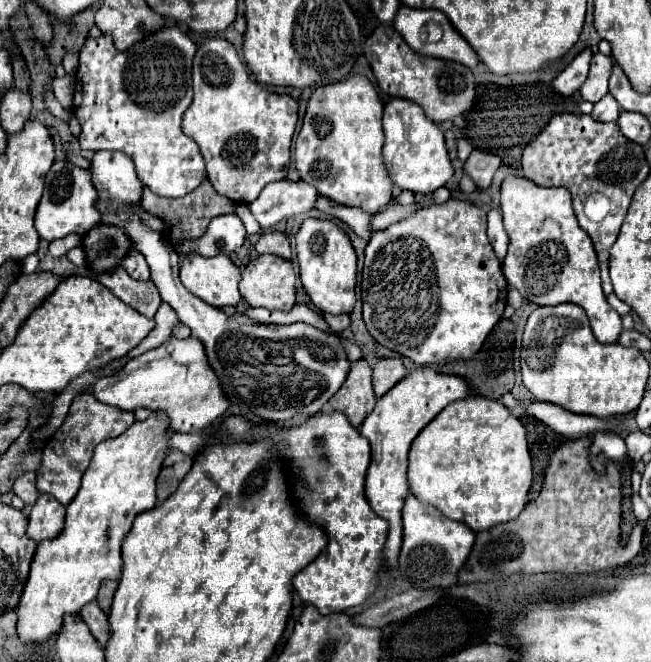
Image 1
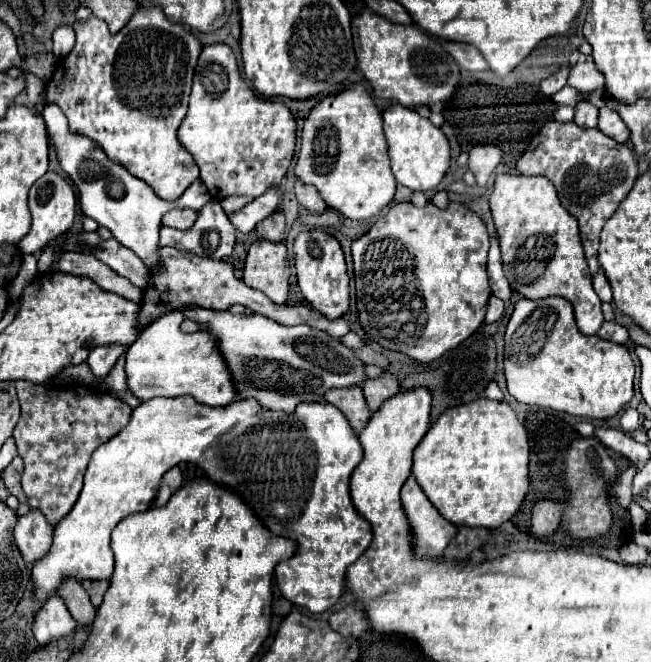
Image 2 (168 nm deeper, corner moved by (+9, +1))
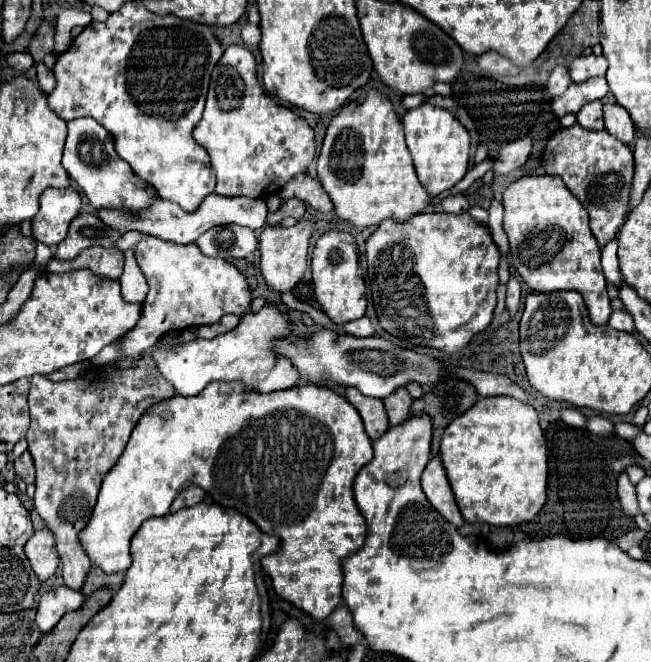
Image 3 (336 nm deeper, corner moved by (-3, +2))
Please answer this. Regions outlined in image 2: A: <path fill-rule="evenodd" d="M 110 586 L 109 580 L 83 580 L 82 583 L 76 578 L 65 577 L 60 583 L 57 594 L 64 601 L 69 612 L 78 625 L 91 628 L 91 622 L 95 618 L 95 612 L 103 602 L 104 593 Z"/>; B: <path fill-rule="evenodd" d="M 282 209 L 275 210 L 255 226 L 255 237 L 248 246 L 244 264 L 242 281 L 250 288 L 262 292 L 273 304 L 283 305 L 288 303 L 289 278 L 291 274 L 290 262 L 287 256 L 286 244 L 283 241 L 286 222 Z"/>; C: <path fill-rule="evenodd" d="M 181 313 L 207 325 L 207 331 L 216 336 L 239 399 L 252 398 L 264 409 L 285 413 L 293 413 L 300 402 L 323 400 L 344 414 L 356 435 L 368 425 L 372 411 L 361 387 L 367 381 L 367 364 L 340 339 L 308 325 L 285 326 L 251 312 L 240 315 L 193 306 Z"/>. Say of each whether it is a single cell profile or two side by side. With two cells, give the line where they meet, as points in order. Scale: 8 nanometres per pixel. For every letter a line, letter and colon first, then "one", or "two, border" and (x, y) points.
A: two, border (81, 583), (89, 597), (89, 601), (96, 609)
B: two, border (254, 238), (263, 237), (274, 241), (281, 241)
C: two, border (360, 387), (330, 388), (323, 395), (322, 399)

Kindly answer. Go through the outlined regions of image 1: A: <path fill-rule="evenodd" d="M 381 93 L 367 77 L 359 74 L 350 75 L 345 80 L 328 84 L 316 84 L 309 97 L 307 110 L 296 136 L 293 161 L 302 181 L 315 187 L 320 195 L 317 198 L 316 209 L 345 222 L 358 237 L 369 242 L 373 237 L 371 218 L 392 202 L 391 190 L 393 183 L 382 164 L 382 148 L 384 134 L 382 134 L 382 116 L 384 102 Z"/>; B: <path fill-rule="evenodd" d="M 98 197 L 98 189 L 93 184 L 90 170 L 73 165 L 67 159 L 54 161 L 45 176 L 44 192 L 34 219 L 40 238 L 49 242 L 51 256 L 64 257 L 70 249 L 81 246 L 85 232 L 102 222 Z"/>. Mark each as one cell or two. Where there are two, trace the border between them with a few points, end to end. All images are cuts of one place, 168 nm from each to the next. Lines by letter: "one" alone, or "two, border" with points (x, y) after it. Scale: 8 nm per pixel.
A: two, border (320, 195), (328, 197), (335, 202), (360, 206), (372, 214)
B: two, border (81, 236), (76, 233), (69, 233), (53, 238), (49, 242)

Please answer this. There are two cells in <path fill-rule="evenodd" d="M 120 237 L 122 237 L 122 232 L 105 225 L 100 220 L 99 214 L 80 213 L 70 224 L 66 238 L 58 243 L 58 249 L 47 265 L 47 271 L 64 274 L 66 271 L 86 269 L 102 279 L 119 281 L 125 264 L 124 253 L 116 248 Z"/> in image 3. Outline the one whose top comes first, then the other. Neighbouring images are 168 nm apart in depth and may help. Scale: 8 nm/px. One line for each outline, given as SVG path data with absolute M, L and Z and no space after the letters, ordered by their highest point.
M80 213L70 224L66 238L58 243L54 258L76 259L84 249L91 247L116 248L120 237L122 232L105 225L99 214Z
M91 247L84 249L76 259L64 260L52 258L47 265L47 271L64 274L66 271L86 269L94 275L110 281L119 281L125 264L124 253L117 248L104 249Z

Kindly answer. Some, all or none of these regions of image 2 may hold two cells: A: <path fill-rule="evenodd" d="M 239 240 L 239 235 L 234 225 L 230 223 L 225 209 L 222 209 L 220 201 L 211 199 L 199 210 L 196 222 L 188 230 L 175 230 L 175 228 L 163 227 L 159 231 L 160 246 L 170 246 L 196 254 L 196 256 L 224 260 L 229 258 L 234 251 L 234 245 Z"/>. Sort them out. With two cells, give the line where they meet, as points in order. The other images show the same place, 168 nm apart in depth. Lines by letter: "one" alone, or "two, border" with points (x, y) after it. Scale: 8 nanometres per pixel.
A: one

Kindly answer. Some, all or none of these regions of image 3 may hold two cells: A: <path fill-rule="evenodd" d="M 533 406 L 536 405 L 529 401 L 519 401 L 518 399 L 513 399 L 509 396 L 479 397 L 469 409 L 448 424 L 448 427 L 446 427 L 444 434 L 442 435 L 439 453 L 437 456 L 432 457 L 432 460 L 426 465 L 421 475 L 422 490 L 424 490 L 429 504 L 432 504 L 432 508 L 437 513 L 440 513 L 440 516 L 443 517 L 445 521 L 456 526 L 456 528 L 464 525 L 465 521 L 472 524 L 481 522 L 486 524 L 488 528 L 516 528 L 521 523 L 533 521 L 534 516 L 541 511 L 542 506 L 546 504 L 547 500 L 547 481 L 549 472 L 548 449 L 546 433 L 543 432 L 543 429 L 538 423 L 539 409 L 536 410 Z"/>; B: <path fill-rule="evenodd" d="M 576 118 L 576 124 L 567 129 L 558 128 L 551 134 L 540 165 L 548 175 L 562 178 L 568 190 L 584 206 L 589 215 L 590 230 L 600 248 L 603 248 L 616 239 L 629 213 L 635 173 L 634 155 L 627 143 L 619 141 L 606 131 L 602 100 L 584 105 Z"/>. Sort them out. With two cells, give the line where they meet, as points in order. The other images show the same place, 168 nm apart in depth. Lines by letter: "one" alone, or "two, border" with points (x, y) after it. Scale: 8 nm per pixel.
A: two, border (437, 456), (441, 462), (458, 510), (465, 520)
B: two, border (576, 122), (592, 130), (604, 128)

